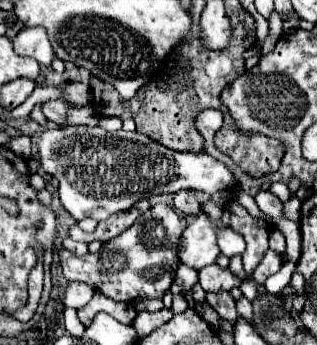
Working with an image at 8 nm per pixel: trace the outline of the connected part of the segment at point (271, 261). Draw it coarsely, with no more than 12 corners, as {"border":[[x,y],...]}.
{"border":[[268,249],[253,272],[253,281],[263,285],[283,267],[283,255]]}

